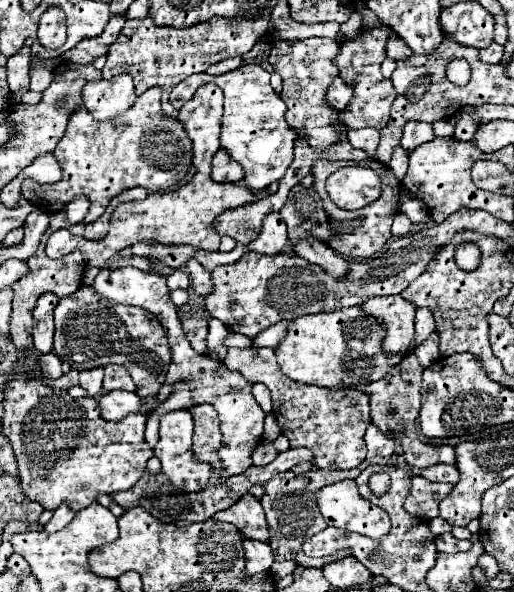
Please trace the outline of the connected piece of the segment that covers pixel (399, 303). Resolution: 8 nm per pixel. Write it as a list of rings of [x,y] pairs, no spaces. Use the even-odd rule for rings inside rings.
[[[402,296],[370,298],[362,306],[378,322],[386,324],[384,352],[386,354],[406,354],[414,340],[414,312],[416,306],[406,302]]]

